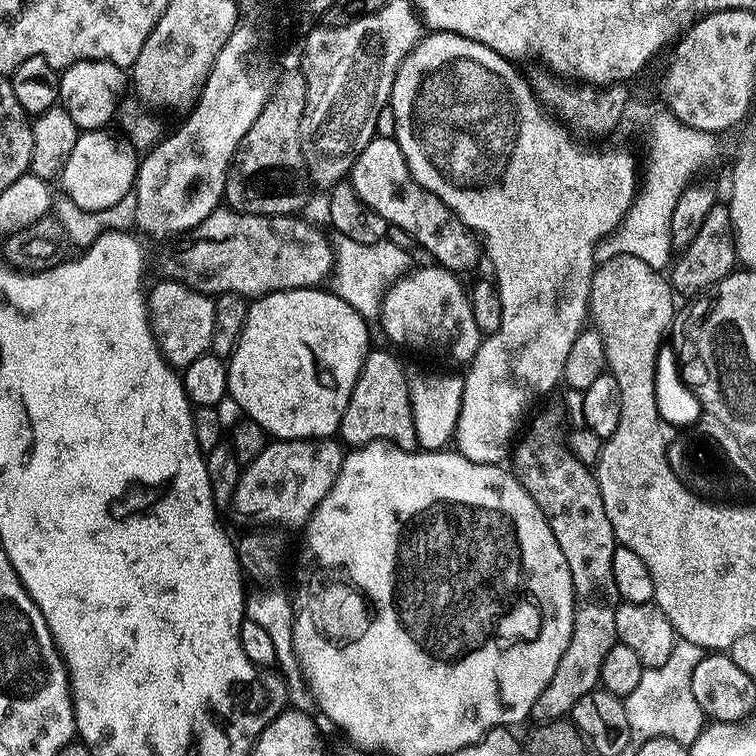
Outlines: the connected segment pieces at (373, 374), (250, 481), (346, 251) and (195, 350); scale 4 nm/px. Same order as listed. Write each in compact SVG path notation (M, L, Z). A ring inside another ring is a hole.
M369 351L358 374L358 382L350 394L346 414L342 414L339 439L348 446L386 440L407 452L417 451L409 379L409 373L404 373L403 366L390 353Z
M332 438L273 439L271 442L265 443L264 449L249 464L243 465L240 481L237 482L230 501L230 508L233 508L242 519L249 520L252 524L281 524L284 528L297 527L296 529L299 529L307 524L313 510L319 506L322 498L330 490L330 486L336 481L336 475L345 455L345 449Z
M340 236L337 241L337 244L336 242L334 244L334 255L330 260L331 291L335 292L338 298L350 302L350 306L358 310L363 320L379 321L384 296L387 295L389 288L409 271L410 254L394 246L394 242L387 238L369 244L354 242L354 238L349 236Z
M161 279L161 284L156 284L146 296L148 325L152 328L152 334L156 339L156 345L164 359L177 370L183 370L190 366L198 357L205 355L211 349L212 335L214 334L214 306L215 299L207 292L199 292L190 286L181 284L179 280Z

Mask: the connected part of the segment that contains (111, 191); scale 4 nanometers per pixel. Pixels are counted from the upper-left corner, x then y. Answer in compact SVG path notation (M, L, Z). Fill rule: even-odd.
M89 129L77 138L69 158L64 163L63 193L84 211L102 211L133 191L139 177L140 156L130 140L120 139L107 129Z

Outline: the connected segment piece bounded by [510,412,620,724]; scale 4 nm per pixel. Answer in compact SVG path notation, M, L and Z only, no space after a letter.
M542 413L529 426L528 433L522 436L511 449L511 467L520 485L542 510L550 530L554 530L554 538L558 546L562 546L566 566L570 566L572 592L576 596L572 633L566 654L562 654L558 670L554 670L554 678L550 678L546 690L538 694L538 702L534 702L532 707L531 719L546 724L565 719L571 713L574 702L599 685L602 661L618 642L614 626L614 614L620 600L614 586L614 550L618 545L610 518L606 518L606 506L602 506L596 473L570 449L564 432L563 414Z

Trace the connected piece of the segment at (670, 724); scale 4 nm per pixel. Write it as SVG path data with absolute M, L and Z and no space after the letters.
M678 638L670 658L657 668L645 668L638 686L623 697L626 722L630 722L633 737L640 740L650 738L673 738L676 742L691 747L706 724L706 717L693 692L693 670L706 655L694 642Z

